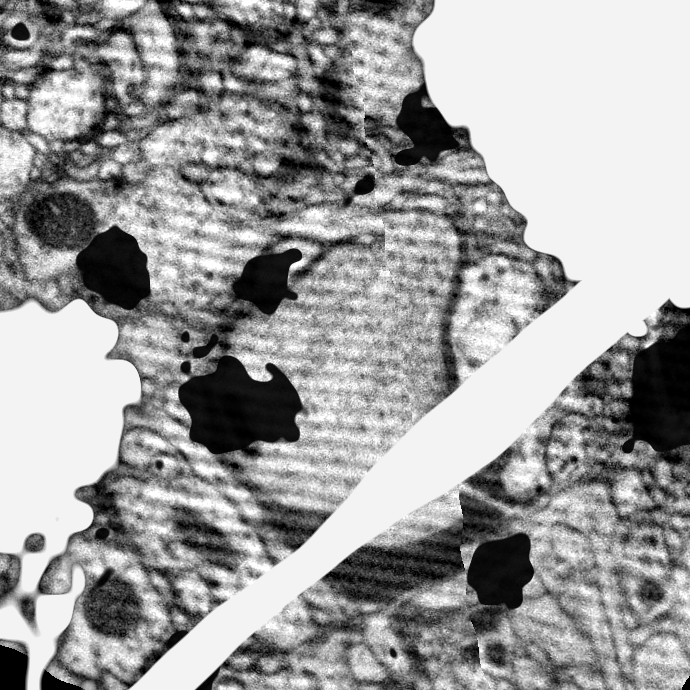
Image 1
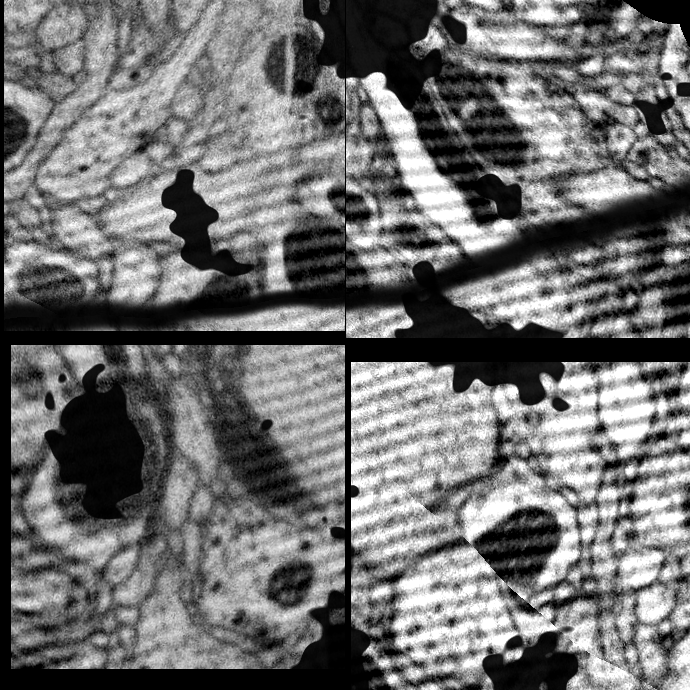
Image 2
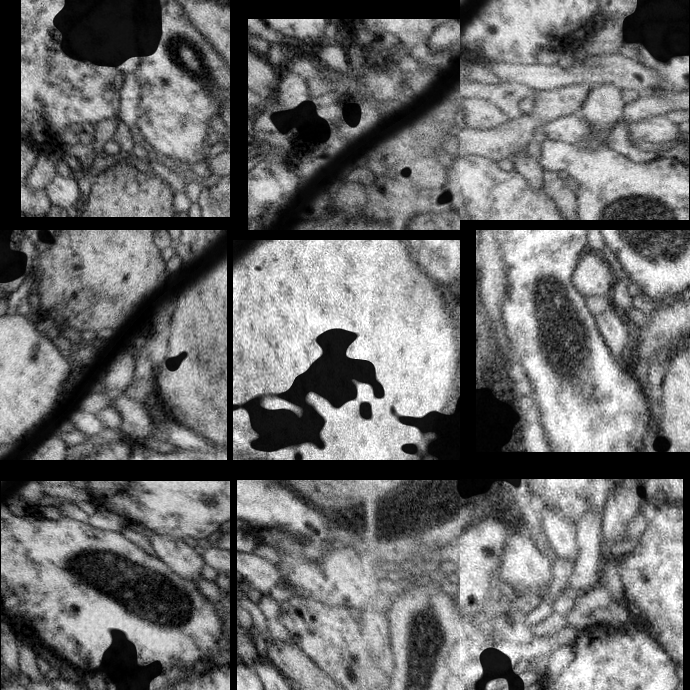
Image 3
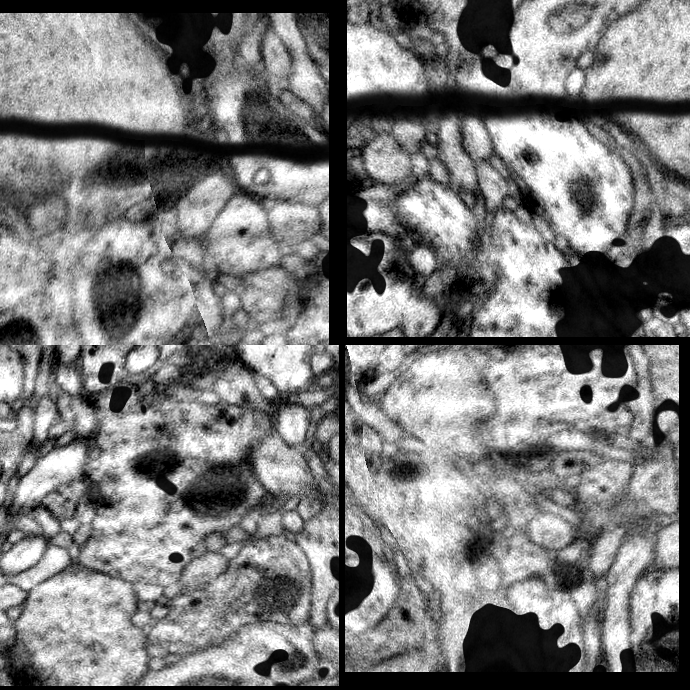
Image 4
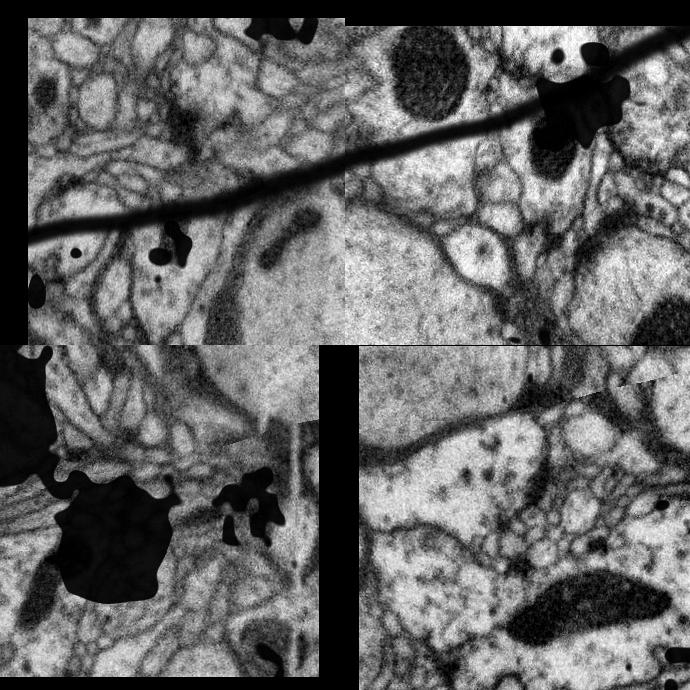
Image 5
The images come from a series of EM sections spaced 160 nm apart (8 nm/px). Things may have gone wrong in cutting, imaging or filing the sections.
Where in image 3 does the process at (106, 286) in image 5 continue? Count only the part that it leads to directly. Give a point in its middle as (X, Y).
(593, 277)

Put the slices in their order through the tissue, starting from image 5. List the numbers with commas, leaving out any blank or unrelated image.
5, 1, 3, 4, 2

